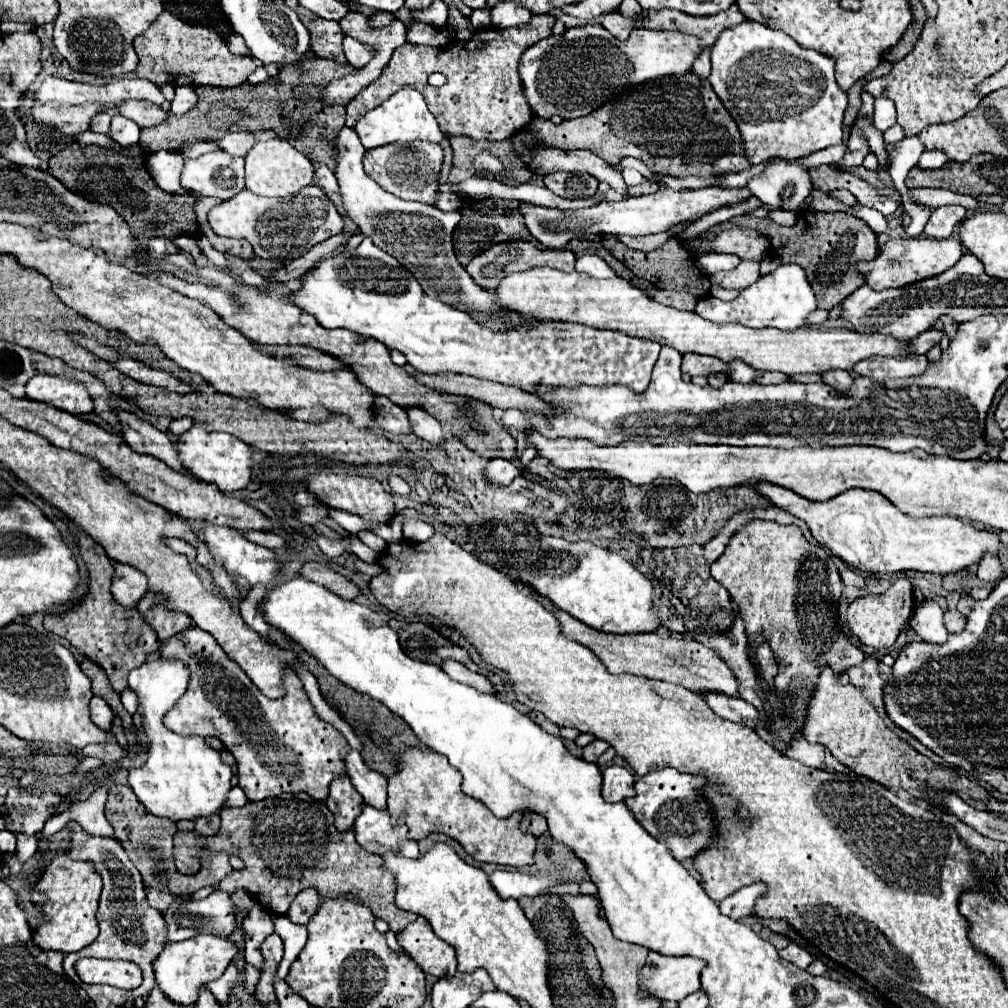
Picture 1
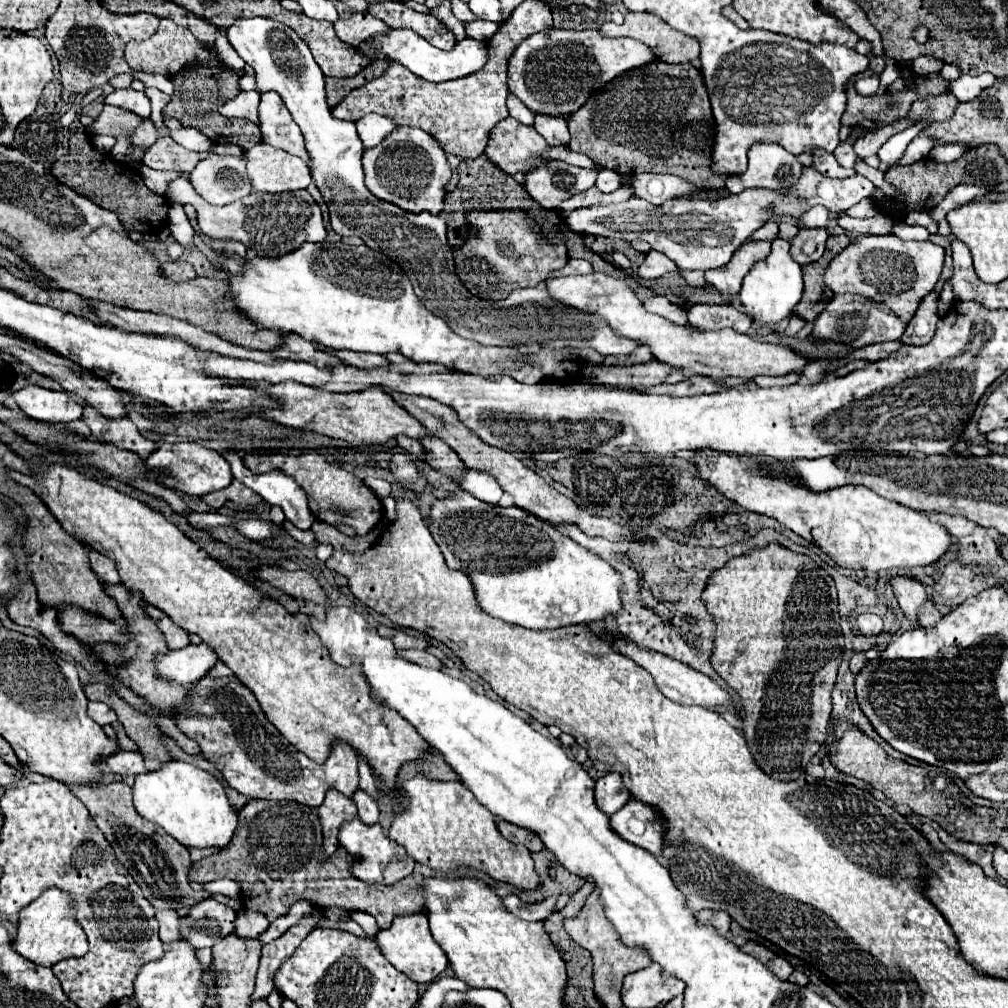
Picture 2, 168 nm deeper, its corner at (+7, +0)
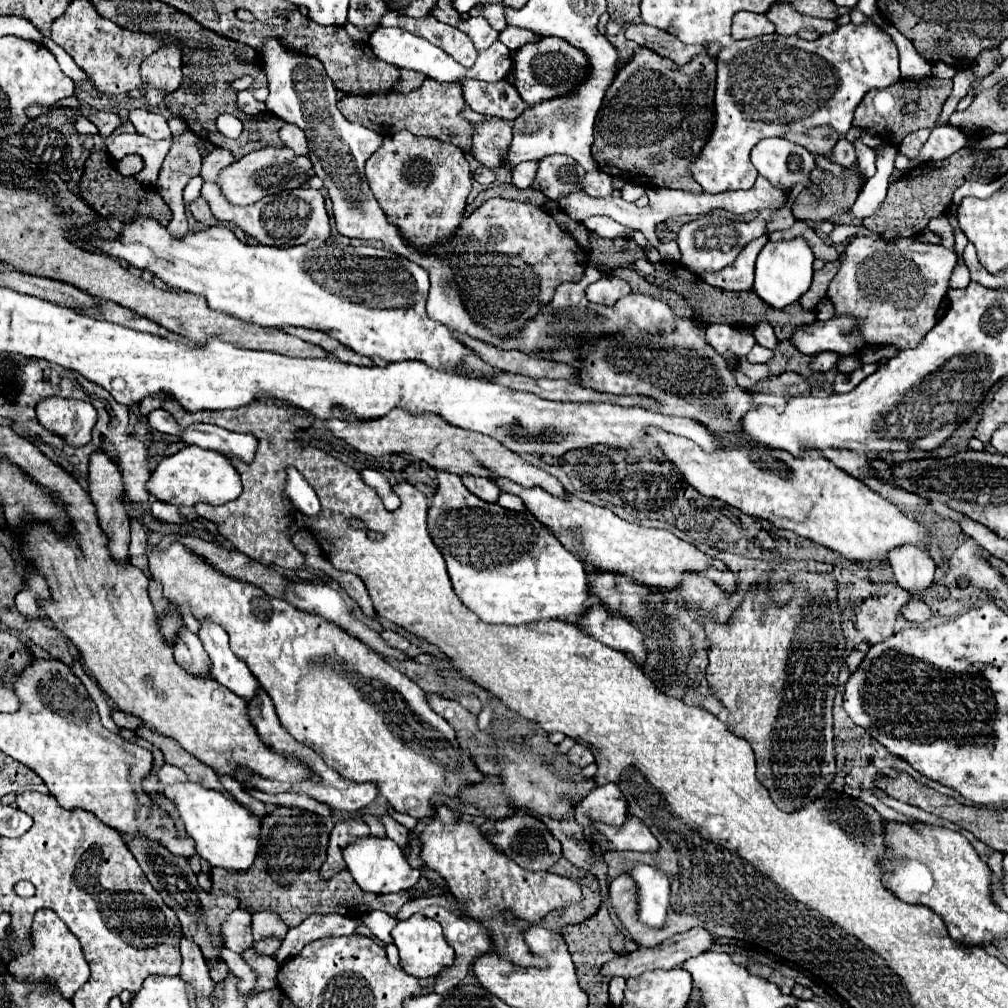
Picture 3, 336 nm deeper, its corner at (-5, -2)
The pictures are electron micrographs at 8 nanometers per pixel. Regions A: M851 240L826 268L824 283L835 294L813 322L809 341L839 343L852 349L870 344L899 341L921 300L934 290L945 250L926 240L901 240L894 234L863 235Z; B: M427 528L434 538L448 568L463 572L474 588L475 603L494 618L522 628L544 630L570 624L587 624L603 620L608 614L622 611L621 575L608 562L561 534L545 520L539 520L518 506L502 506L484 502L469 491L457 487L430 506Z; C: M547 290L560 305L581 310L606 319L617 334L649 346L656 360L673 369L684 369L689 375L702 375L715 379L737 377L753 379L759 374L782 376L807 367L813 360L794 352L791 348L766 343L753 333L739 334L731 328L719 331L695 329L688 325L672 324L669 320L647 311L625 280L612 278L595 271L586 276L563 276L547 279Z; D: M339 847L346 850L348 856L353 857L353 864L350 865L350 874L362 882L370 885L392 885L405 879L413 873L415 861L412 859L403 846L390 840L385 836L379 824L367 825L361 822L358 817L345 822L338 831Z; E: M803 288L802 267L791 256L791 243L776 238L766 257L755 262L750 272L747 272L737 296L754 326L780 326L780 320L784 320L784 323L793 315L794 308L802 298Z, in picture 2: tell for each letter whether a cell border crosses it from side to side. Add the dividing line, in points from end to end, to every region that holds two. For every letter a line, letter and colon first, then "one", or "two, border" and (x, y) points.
A: two, border (835, 295), (851, 293), (872, 301), (881, 302), (906, 325)
B: one
C: one
D: one
E: one

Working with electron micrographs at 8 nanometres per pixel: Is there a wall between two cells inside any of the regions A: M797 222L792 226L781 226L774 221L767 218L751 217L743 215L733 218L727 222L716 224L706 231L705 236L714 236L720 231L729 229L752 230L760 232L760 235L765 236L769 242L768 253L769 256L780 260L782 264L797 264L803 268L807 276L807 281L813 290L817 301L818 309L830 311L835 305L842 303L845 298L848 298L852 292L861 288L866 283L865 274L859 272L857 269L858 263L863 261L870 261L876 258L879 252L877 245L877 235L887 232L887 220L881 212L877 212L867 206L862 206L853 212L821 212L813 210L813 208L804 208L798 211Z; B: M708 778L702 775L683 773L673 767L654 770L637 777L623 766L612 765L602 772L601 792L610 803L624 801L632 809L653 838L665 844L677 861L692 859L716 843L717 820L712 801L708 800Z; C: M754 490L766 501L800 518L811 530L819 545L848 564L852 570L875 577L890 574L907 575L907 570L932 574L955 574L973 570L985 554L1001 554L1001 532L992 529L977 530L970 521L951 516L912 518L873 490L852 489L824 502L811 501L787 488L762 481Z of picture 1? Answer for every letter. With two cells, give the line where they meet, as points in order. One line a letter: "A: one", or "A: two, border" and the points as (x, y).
A: two, border (846, 213), (860, 217), (876, 233)
B: two, border (637, 777), (633, 782), (633, 794), (624, 801)
C: one

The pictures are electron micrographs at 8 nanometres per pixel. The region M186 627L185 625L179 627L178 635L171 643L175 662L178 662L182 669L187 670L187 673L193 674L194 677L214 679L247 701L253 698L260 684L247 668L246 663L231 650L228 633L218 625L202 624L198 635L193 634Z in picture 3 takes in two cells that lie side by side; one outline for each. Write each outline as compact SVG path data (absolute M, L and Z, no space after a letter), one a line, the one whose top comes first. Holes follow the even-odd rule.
M202 624L198 635L211 661L211 679L240 698L247 701L253 698L260 684L246 663L231 650L228 633L218 625Z
M187 626L179 627L178 635L175 636L171 647L175 662L187 670L194 677L211 679L209 666L211 664L208 653L200 640L199 635L191 632Z

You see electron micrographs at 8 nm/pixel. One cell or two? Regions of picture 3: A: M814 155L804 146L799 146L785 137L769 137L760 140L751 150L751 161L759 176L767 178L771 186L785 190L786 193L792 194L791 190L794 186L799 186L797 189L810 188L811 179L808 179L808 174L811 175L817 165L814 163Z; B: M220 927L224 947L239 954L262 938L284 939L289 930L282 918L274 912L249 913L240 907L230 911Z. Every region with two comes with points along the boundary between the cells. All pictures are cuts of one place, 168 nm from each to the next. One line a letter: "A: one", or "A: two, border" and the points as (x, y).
A: one
B: two, border (251, 913), (250, 930), (255, 940)

